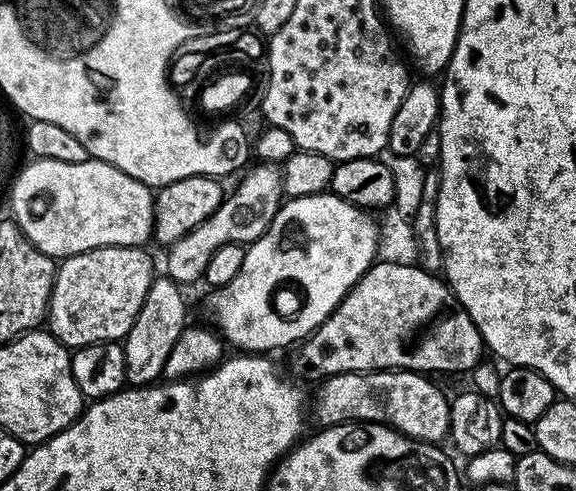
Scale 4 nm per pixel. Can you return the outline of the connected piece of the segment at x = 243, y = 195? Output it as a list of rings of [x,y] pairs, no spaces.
[[[257,162],[255,166],[249,166],[243,172],[244,180],[233,191],[230,191],[215,213],[206,221],[202,221],[202,225],[186,233],[186,237],[182,237],[167,248],[167,278],[181,285],[192,283],[195,279],[203,280],[206,265],[210,265],[210,257],[218,249],[222,249],[222,245],[231,243],[247,245],[253,243],[258,237],[262,237],[262,233],[266,233],[266,229],[272,224],[278,213],[280,204],[285,202],[286,196],[279,166],[261,162]]]

